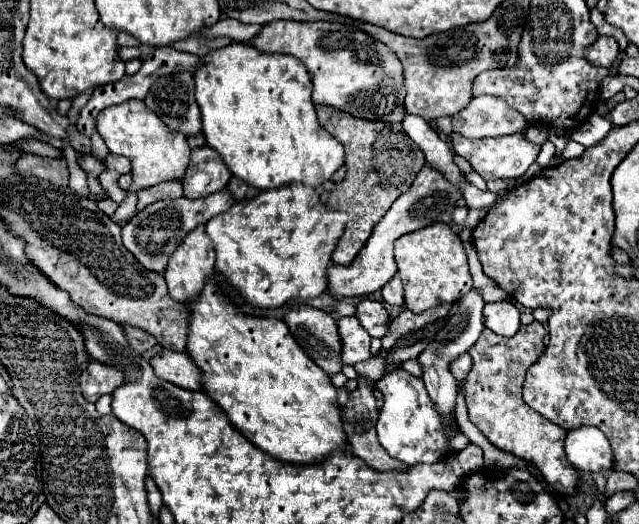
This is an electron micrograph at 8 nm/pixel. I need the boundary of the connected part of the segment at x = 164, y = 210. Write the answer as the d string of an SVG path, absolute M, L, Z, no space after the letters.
M227 190L209 194L205 198L197 198L197 200L189 200L189 198L177 198L177 200L159 200L153 202L151 206L147 206L143 212L139 212L137 216L133 216L129 220L129 224L123 226L123 244L125 248L137 256L137 260L153 272L163 274L165 266L171 258L171 254L177 250L177 246L181 244L181 240L199 224L207 224L207 220L211 220L213 216L225 212L231 208L233 204L233 196Z

